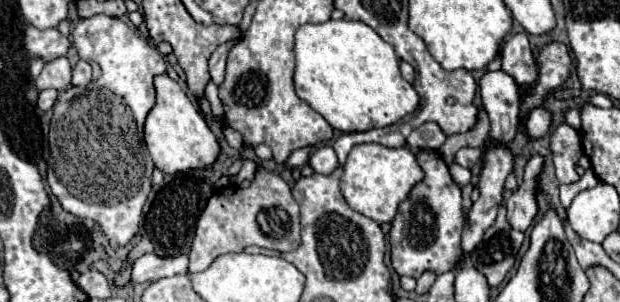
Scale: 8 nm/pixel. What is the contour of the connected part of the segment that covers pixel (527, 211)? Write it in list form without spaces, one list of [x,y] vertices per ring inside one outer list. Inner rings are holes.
[[[539,154],[529,158],[529,162],[525,164],[523,184],[513,192],[513,196],[505,204],[511,226],[519,228],[523,232],[533,224],[533,220],[539,212],[537,192],[539,192],[539,174],[543,172],[543,162],[545,162],[545,158]]]

